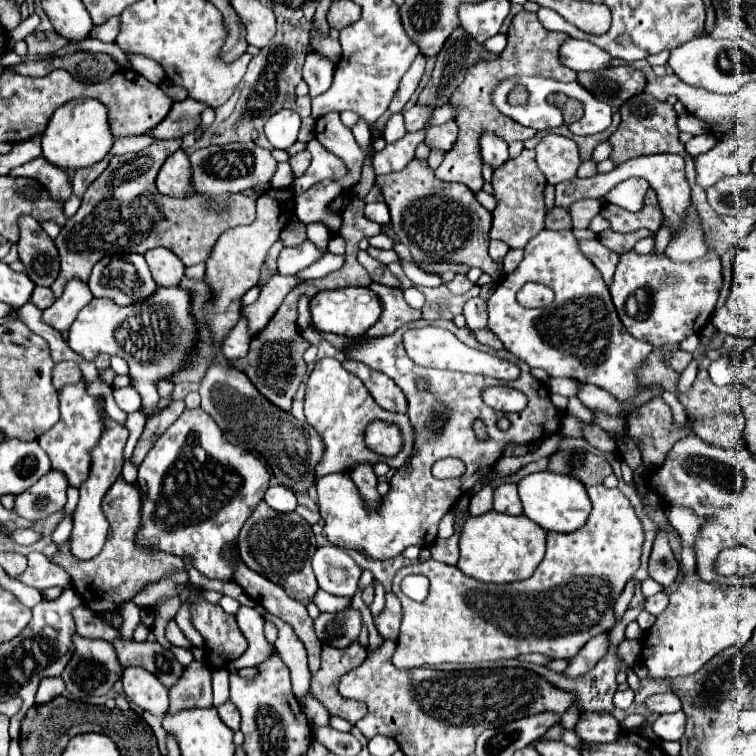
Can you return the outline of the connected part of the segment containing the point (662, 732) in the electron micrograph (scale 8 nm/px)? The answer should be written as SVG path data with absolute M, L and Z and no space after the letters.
M677 711L677 713L669 713L669 715L659 715L651 727L659 739L679 741L685 733L685 723L687 723L685 713Z

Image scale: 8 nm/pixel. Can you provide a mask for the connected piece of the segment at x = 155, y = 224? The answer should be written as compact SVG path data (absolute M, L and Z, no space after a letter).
M181 139L157 141L151 147L111 157L109 167L89 185L83 195L79 211L67 219L67 225L59 233L59 257L61 271L51 285L55 297L63 295L69 279L81 279L87 283L91 269L97 261L115 253L147 253L155 247L171 249L185 265L197 265L209 259L217 237L235 225L249 225L255 221L255 199L271 185L257 185L251 197L235 193L229 197L227 211L208 211L209 200L200 194L191 199L173 199L161 195L155 187L157 173L165 159L181 147Z

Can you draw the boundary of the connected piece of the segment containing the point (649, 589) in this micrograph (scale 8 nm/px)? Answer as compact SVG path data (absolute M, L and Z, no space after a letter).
M648 578L640 584L641 591L645 598L655 595L664 590L663 586L657 583L652 578Z

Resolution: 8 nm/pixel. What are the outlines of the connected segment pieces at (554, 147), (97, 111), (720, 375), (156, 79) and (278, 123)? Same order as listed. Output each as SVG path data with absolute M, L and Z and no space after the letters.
M549 133L539 141L535 151L537 151L537 165L548 184L556 185L577 177L581 157L579 147L573 139Z
M73 99L65 103L53 113L47 129L41 135L43 159L65 171L77 171L99 163L111 151L111 145L113 135L107 129L107 109L95 99Z
M723 355L721 359L713 361L709 365L709 375L711 375L711 381L715 385L729 385L735 381L735 373L733 373L733 365L731 365L731 359L727 355Z
M127 55L129 59L131 59L131 63L133 63L133 69L137 71L137 73L141 73L145 79L149 79L149 81L153 81L153 83L161 83L161 81L165 81L165 71L155 63L155 61L151 61L151 59L147 59L147 57L137 57L137 55Z
M283 109L283 111L277 111L265 123L265 135L275 149L289 149L297 141L299 125L301 125L299 115L295 111Z

